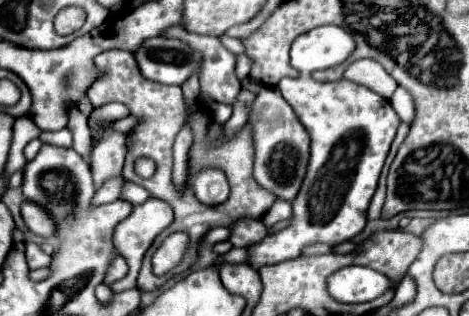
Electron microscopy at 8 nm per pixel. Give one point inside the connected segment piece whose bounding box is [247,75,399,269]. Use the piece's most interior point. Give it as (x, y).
(351, 128)

